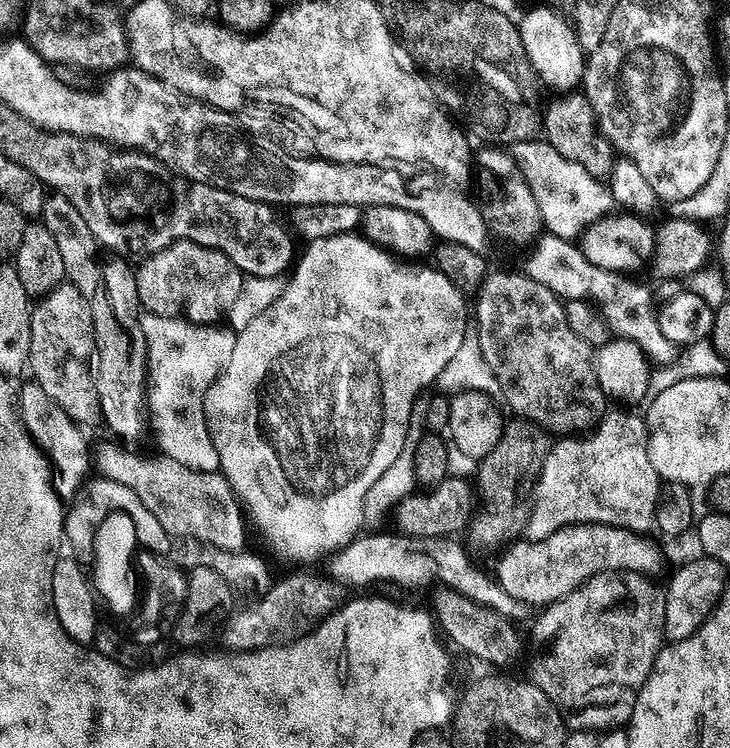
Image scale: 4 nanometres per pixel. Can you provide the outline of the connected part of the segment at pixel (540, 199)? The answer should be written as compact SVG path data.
M523 140L511 145L510 151L526 178L526 186L530 186L530 194L534 194L534 202L538 202L540 223L551 235L575 241L583 236L585 229L595 220L600 220L613 211L614 201L607 187L586 174L586 170L578 166L578 162L562 158L562 154L558 154L558 150L554 150L554 146L550 146L547 140Z

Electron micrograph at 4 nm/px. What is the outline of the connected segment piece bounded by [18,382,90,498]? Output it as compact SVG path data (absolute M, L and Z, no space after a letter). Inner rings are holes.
M29 382L21 392L19 389L18 411L36 447L48 458L57 492L64 498L75 497L89 479L88 468L90 472L90 444L88 448L87 438L80 433L83 432L81 425L70 419L35 382Z

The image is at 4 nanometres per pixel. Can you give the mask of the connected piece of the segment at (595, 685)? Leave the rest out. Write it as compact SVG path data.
M603 572L541 611L532 628L537 642L544 644L536 660L534 683L559 708L569 729L587 732L601 724L601 729L616 730L632 717L634 702L665 643L664 592L656 589L656 582L637 572Z

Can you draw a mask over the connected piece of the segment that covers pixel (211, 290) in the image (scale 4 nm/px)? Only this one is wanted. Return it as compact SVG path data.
M177 240L169 248L163 248L161 252L154 252L143 261L141 268L135 269L136 285L138 286L138 298L140 307L145 313L153 316L165 316L166 318L183 318L191 324L215 325L217 322L231 313L234 302L238 302L238 294L242 290L246 279L243 272L226 254L222 254L216 248L207 248L196 244L193 240Z

